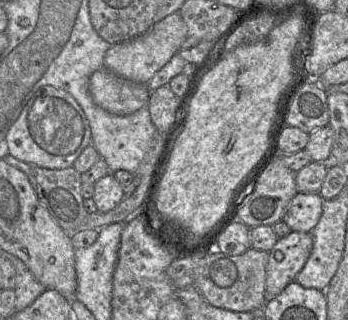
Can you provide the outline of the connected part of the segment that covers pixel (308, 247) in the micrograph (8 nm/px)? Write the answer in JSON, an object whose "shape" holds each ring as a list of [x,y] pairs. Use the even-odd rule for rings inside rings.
{"shape":[[[294,232],[283,238],[269,252],[266,268],[266,293],[277,296],[293,282],[306,264],[313,247],[310,232]]]}

